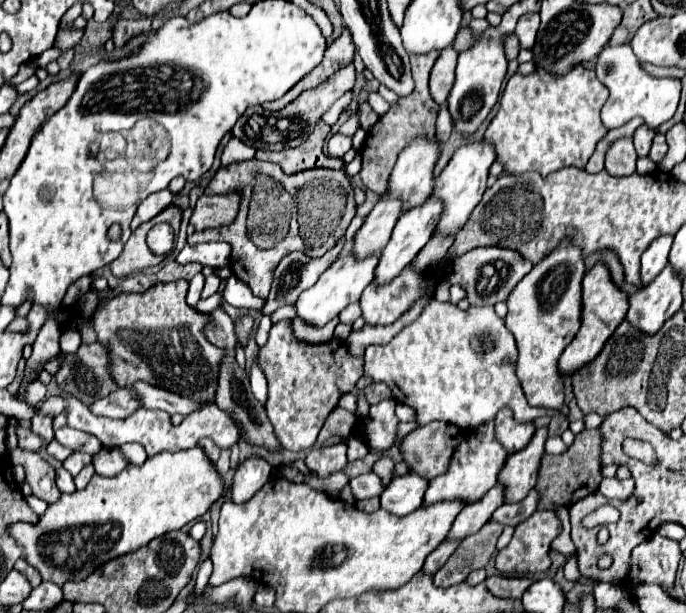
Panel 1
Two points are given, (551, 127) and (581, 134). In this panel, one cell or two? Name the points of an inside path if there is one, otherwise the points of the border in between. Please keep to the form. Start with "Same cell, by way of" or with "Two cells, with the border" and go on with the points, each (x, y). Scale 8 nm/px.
Same cell, by way of (567, 121)

